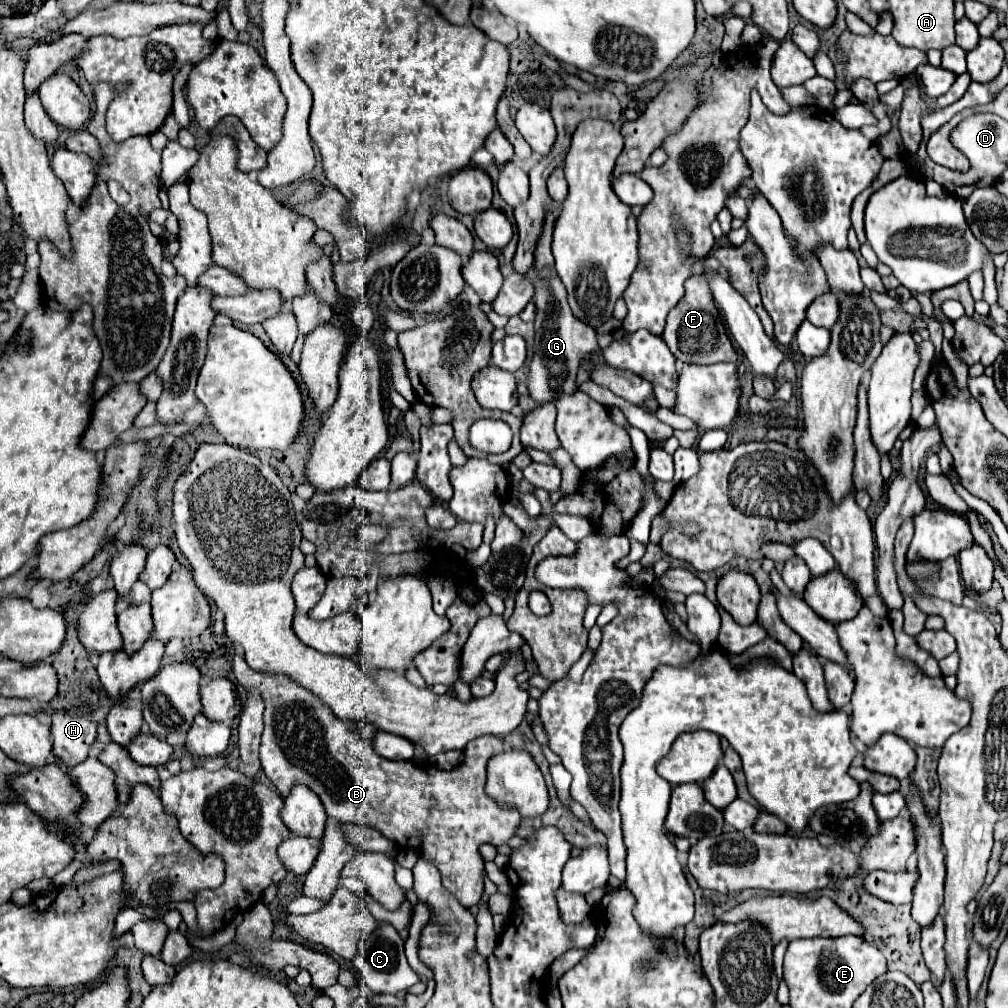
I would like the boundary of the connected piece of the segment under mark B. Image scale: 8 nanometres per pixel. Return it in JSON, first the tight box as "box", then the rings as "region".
{"box":[233,656,519,908],"region":[[[239,656],[233,658],[233,672],[239,684],[245,690],[255,690],[261,694],[265,704],[265,730],[261,738],[261,766],[267,778],[277,786],[281,796],[287,796],[291,786],[307,784],[321,798],[327,816],[337,818],[341,822],[355,822],[363,826],[371,826],[379,830],[383,836],[401,846],[417,848],[425,858],[429,858],[441,872],[443,888],[453,894],[461,906],[471,908],[481,900],[483,894],[483,858],[479,854],[481,844],[501,846],[507,844],[519,826],[519,812],[515,806],[499,806],[493,798],[487,796],[487,762],[493,754],[503,752],[503,742],[495,736],[481,736],[471,740],[465,746],[465,762],[453,770],[439,770],[435,766],[413,766],[411,762],[393,762],[375,754],[373,736],[377,728],[367,722],[339,720],[333,710],[303,690],[303,686],[295,686],[291,678],[283,678],[283,674],[263,674],[259,670],[251,670],[247,662]]]}

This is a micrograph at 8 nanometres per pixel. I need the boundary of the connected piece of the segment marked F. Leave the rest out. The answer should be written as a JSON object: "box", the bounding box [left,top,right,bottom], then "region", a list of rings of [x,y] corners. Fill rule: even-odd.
{"box":[663,276,737,364],"region":[[[691,276],[685,282],[683,300],[669,312],[663,340],[679,362],[689,364],[715,364],[715,362],[737,362],[737,352],[731,346],[725,324],[719,318],[719,312],[713,304],[711,292],[703,278]]]}

